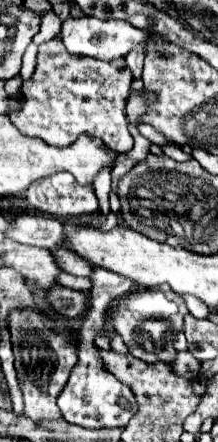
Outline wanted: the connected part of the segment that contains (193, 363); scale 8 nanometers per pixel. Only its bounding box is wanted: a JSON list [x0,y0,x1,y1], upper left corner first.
[171,352,201,380]

